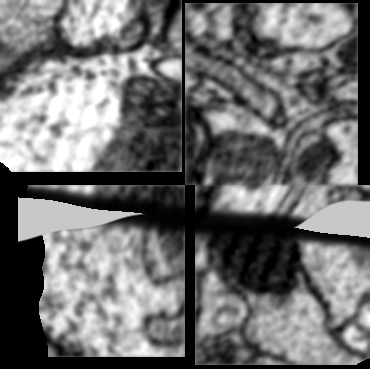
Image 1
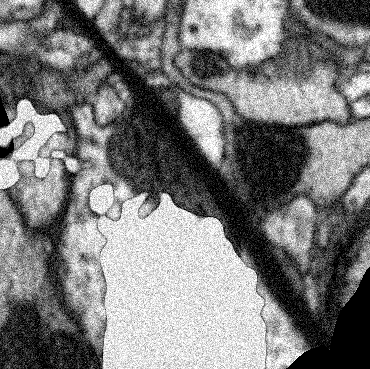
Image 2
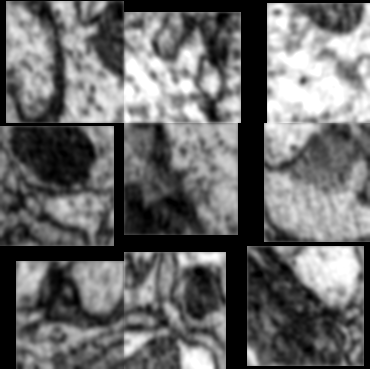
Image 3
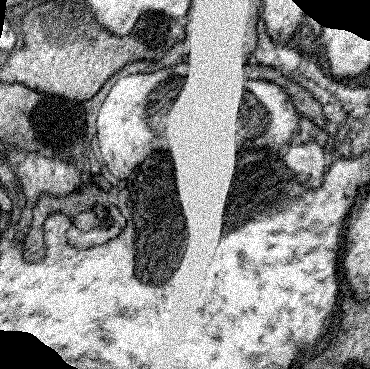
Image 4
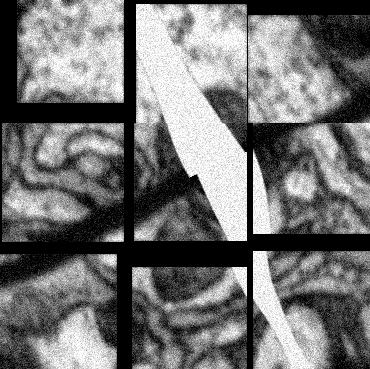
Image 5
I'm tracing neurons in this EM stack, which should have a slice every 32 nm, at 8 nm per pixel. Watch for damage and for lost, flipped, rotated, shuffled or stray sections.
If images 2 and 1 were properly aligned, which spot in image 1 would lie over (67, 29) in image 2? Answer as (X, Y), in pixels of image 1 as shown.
(236, 10)

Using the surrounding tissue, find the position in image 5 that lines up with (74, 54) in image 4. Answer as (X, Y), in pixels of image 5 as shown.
(45, 282)

